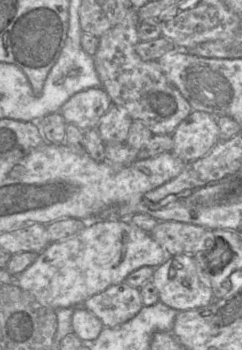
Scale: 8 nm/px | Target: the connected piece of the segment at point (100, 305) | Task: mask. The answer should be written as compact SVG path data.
M125 281L91 296L82 306L97 316L107 328L129 321L144 307L140 289Z

